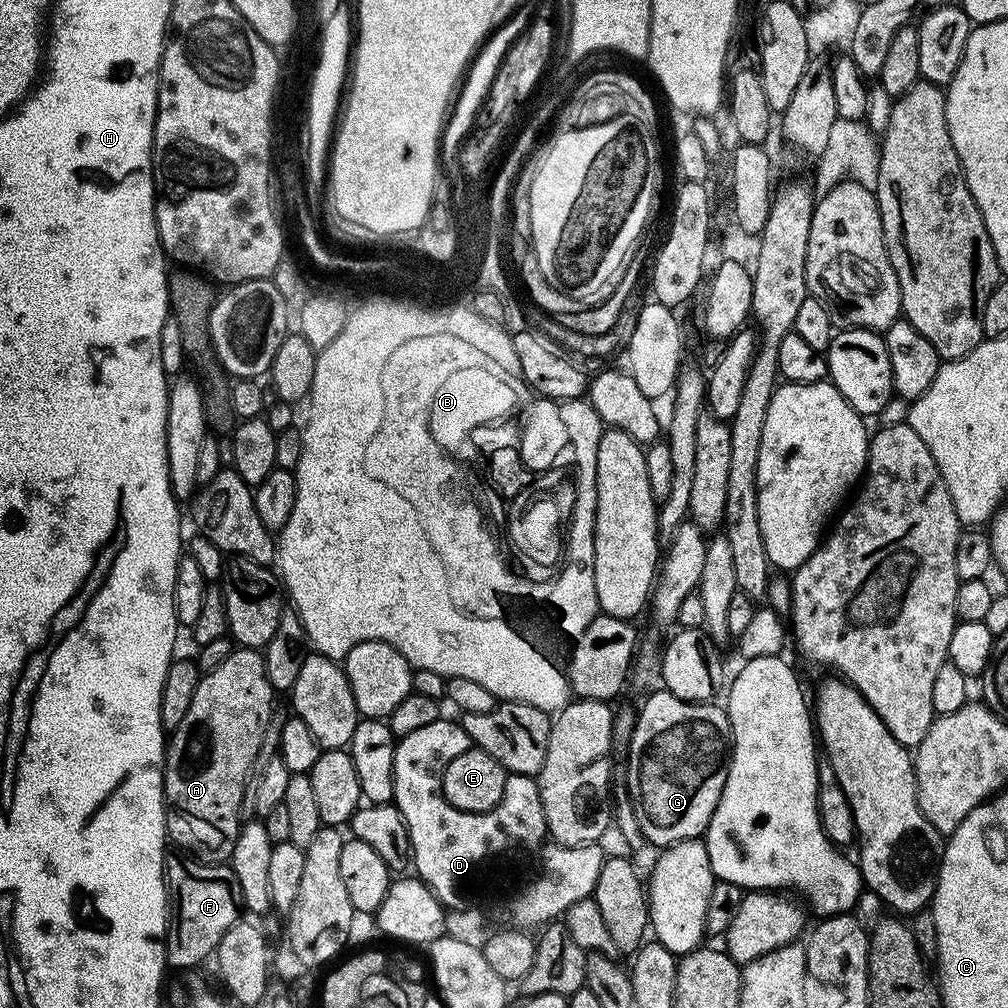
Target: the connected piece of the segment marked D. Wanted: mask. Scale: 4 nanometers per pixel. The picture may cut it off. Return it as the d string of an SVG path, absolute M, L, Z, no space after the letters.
M441 718L403 737L396 750L394 802L410 832L414 872L449 911L464 912L482 906L482 903L500 897L512 886L524 881L533 871L534 874L548 840L545 808L542 806L539 781L535 777L509 775L501 804L488 813L458 810L447 801L441 778L449 765L473 746L461 723Z

